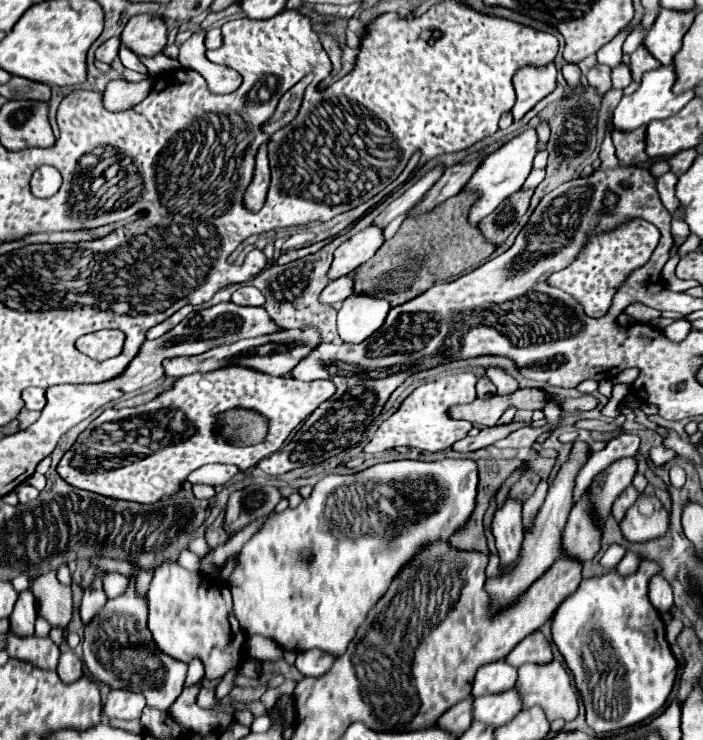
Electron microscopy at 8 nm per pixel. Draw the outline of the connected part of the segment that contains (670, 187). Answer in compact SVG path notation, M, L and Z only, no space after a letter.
M665 173L657 179L657 191L661 195L661 201L663 205L667 207L667 211L671 215L675 215L675 205L679 205L677 197L675 197L675 185L677 185L677 175L675 173Z

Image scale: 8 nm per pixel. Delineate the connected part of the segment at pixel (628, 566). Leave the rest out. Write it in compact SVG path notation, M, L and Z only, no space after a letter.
M627 551L625 557L617 565L617 573L619 575L629 575L631 571L635 571L635 567L639 567L639 563L641 563L641 557L633 551Z

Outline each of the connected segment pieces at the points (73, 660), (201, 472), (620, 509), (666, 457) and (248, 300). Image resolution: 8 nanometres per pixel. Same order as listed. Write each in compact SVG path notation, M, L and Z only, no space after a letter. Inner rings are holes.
M65 651L61 653L61 659L59 659L59 665L57 665L57 673L59 673L59 679L63 683L73 683L81 677L81 659L75 655L75 651Z
M203 465L199 469L195 469L193 473L189 473L187 481L189 483L205 483L205 485L225 485L235 473L239 473L239 469L235 465Z
M627 487L617 499L615 499L615 503L613 503L613 511L611 511L611 515L615 517L615 521L619 523L619 521L623 521L623 517L625 517L625 513L627 513L627 509L637 501L637 497L639 497L639 493L635 491L635 487Z
M663 445L649 449L649 459L651 459L651 463L657 465L657 467L659 467L659 465L665 465L665 463L671 461L673 457L675 457L675 451L671 451L671 449L663 447Z
M241 285L233 297L231 297L233 303L237 305L263 305L265 303L265 297L259 289L255 289L253 285Z

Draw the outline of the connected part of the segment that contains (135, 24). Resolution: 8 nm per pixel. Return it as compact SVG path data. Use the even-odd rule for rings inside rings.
M135 15L127 21L121 33L121 43L137 55L157 55L167 43L165 21L157 15Z

